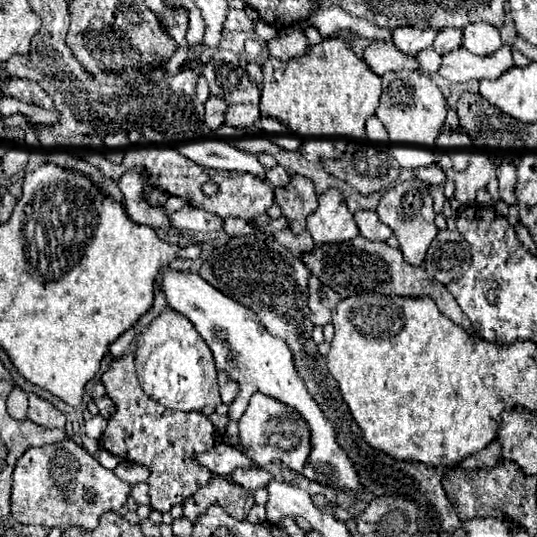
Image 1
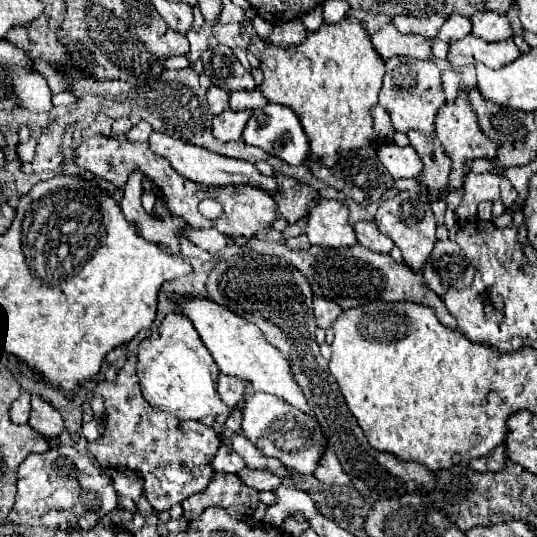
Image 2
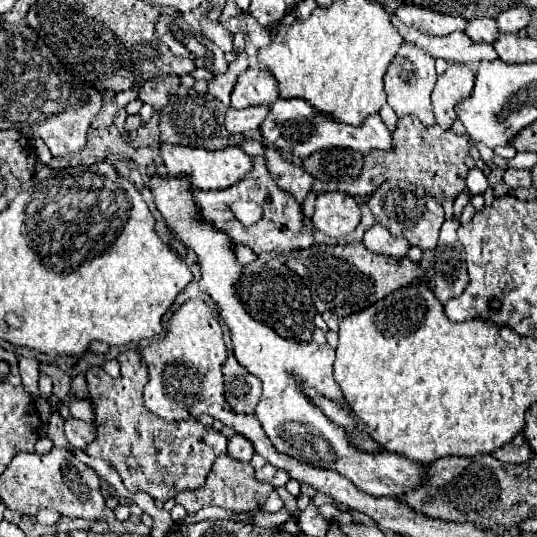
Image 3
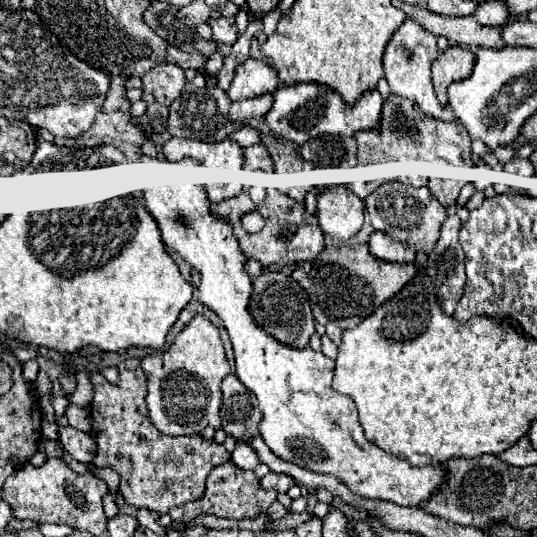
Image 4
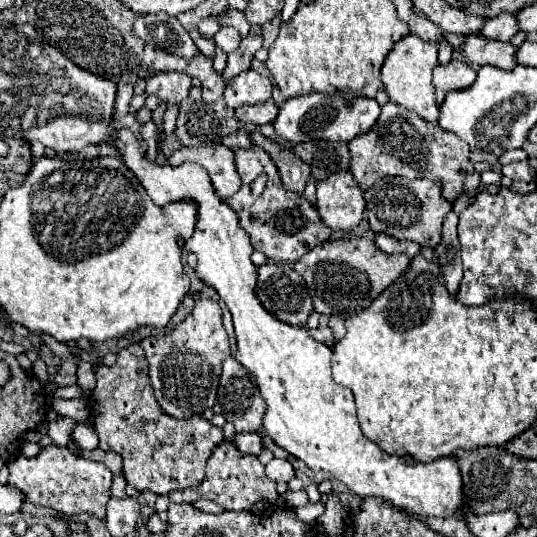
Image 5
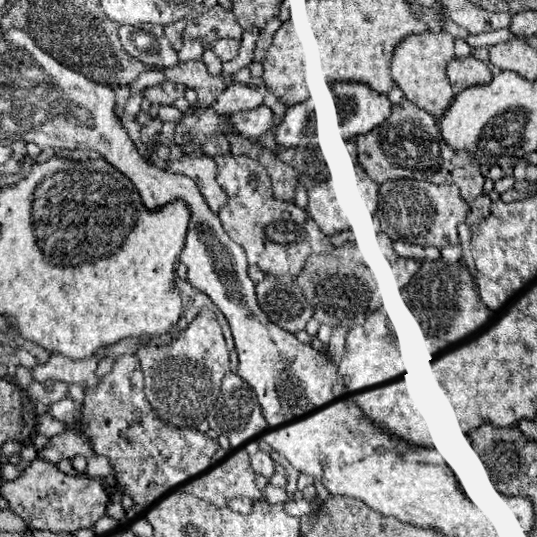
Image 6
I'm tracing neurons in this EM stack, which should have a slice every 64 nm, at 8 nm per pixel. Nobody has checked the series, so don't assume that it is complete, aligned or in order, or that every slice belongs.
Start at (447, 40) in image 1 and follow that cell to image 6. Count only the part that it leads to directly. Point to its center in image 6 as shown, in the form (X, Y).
(525, 24)

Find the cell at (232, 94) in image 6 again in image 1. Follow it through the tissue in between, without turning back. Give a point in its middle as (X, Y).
(237, 116)

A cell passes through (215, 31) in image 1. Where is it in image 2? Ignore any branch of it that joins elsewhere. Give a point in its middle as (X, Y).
(210, 4)

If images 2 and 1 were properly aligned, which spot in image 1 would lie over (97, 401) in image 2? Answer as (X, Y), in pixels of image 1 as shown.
(97, 394)

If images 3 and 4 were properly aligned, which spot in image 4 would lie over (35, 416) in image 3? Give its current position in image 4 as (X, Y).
(35, 425)

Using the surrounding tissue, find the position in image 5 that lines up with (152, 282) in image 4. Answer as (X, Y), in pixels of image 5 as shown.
(152, 269)

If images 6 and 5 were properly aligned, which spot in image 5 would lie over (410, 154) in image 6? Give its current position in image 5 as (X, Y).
(399, 151)

